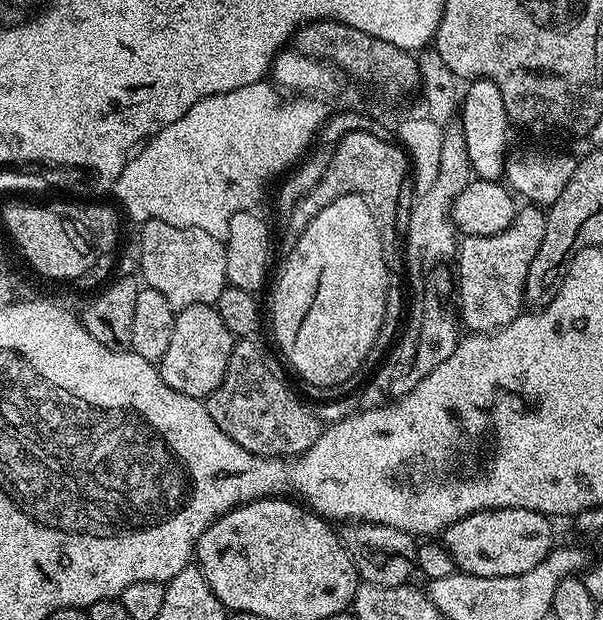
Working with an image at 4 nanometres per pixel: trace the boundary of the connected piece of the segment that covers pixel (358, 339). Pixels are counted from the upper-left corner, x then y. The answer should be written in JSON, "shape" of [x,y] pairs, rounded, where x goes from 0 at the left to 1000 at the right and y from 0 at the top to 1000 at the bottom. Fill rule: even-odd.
{"shape":[[[575,315],[556,319],[546,327],[536,327],[532,335],[514,352],[512,361],[493,382],[479,400],[479,415],[466,432],[466,447],[451,460],[453,465],[453,542],[473,573],[473,581],[506,611],[507,621],[556,623],[575,616],[589,602],[600,598],[609,569],[615,558],[622,558],[622,544],[629,540],[629,526],[635,526],[635,506],[642,494],[642,474],[648,463],[648,444],[637,423],[635,390],[625,365],[622,365],[620,347],[612,337],[610,326],[599,316]]]}

